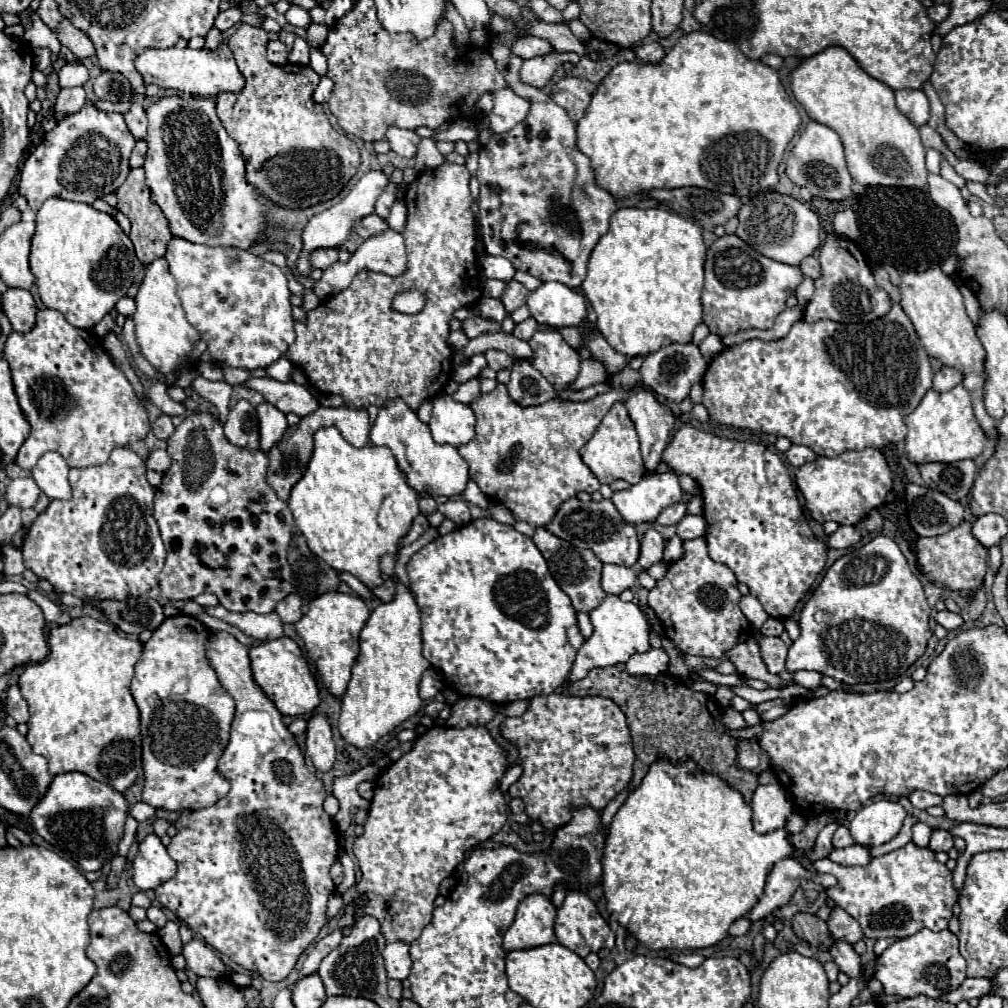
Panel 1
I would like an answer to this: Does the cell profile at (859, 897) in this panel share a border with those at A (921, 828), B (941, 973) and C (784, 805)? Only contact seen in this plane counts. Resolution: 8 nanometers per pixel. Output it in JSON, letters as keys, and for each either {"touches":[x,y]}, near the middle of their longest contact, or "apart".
{"A":{"touches":[920,844]},"B":{"touches":[921,929]},"C":"apart"}

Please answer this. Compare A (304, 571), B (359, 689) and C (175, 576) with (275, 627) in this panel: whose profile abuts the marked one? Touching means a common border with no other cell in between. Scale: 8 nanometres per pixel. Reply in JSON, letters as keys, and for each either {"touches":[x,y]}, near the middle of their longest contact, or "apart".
{"A":"apart","B":"apart","C":{"touches":[245,612]}}

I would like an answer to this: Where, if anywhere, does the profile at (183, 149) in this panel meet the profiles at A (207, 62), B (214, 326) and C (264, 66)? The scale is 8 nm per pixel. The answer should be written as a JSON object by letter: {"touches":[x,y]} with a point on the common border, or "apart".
{"A":{"touches":[203,97]},"B":{"touches":[209,245]},"C":{"touches":[239,150]}}

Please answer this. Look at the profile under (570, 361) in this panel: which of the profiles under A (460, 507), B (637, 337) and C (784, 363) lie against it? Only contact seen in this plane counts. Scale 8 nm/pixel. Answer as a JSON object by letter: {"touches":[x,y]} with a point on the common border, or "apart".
{"A":"apart","B":"apart","C":"apart"}

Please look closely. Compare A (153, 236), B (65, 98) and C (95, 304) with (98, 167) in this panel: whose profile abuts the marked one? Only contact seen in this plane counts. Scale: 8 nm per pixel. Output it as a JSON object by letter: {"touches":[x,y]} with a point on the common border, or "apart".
{"A":{"touches":[123,181]},"B":{"touches":[74,112]},"C":{"touches":[64,199]}}

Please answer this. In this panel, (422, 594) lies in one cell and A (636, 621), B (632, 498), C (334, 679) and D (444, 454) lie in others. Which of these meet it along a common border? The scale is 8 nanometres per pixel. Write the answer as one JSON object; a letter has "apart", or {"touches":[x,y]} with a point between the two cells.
{"A":{"touches":[575,659]},"B":"apart","C":"apart","D":"apart"}

